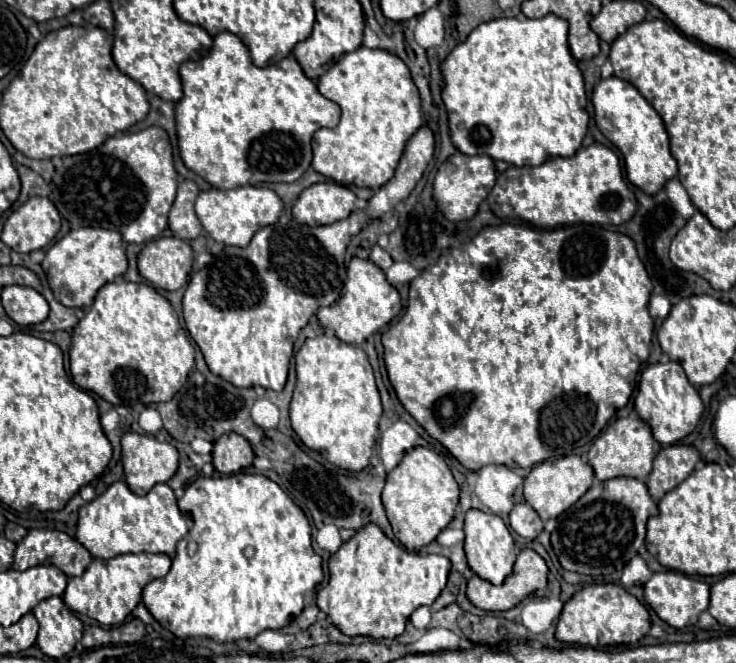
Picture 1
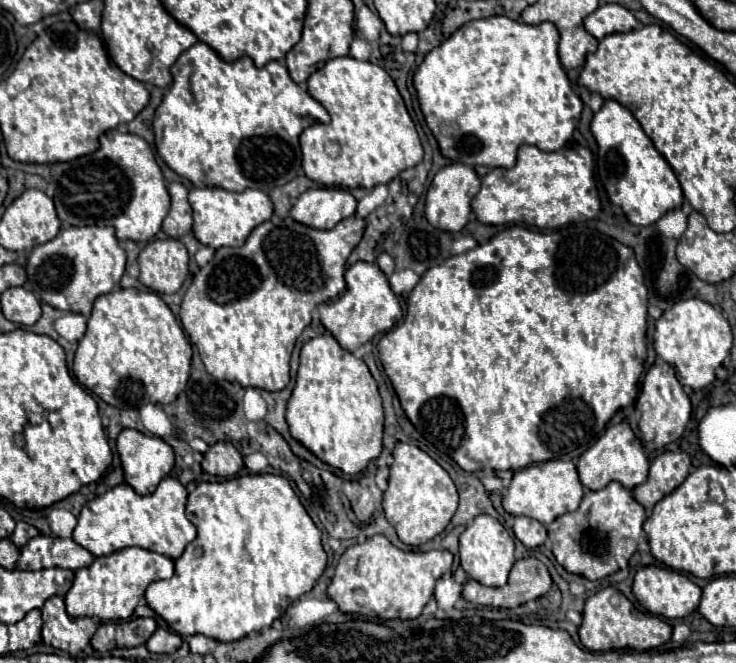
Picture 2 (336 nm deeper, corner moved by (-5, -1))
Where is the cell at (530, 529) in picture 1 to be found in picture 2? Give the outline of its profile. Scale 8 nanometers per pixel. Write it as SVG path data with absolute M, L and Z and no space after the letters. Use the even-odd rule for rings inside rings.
M523 515L515 517L513 533L529 549L535 549L535 547L543 545L545 539L547 539L547 529L539 521L535 521L531 517L523 517Z

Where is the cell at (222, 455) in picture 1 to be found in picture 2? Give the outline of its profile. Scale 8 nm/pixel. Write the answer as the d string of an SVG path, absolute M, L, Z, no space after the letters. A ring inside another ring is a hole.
M219 441L203 455L203 469L211 475L231 477L243 469L243 455L229 441Z

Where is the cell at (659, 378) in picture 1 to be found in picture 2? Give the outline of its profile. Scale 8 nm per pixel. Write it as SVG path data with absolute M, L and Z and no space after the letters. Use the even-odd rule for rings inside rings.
M665 361L655 363L647 371L647 375L643 379L643 385L641 385L641 393L637 397L637 407L641 409L641 413L634 413L629 419L629 424L632 429L638 429L639 427L641 441L647 449L663 449L665 445L677 441L683 435L683 431L685 431L685 427L691 419L691 413L693 413L691 401L685 395L683 385L675 377L675 369Z

